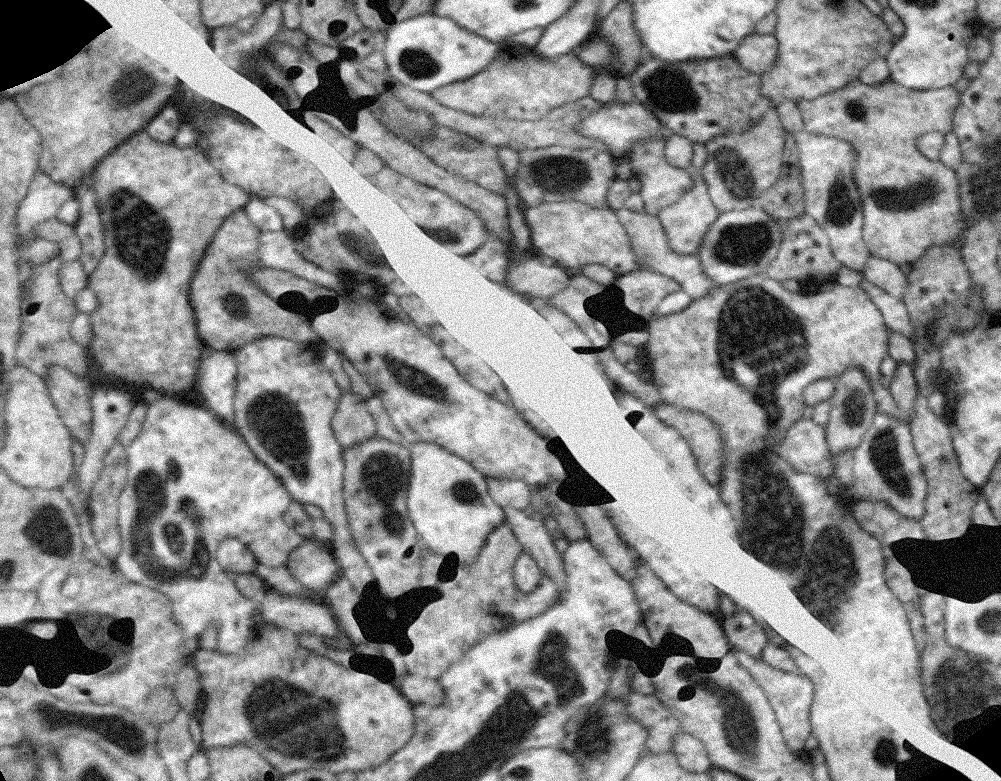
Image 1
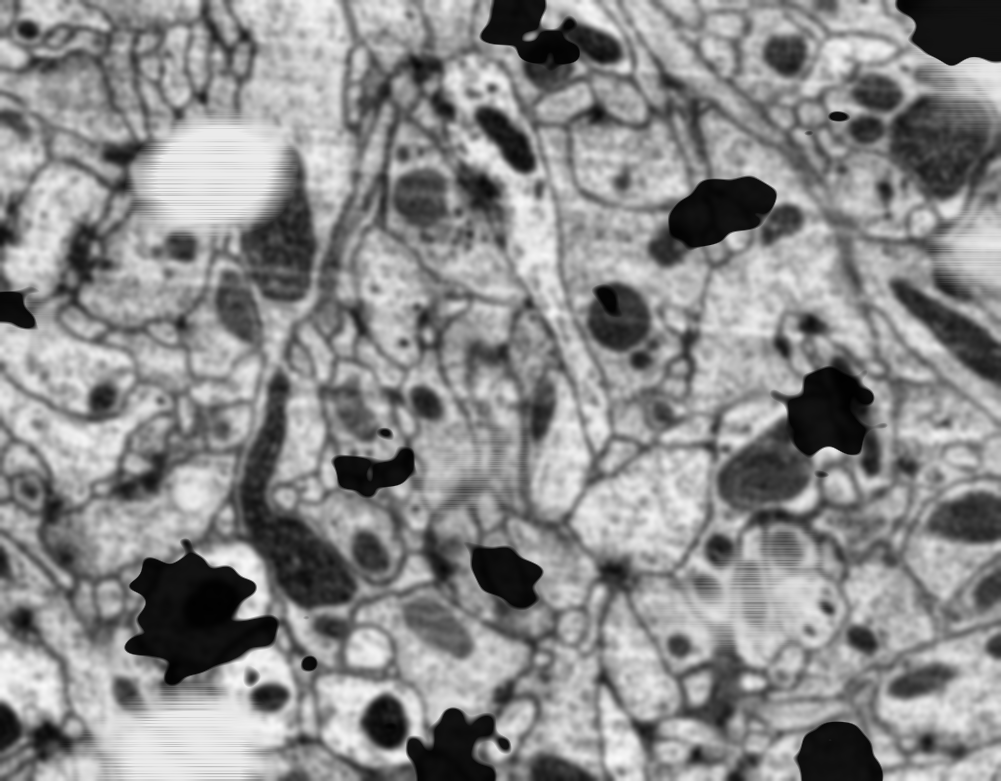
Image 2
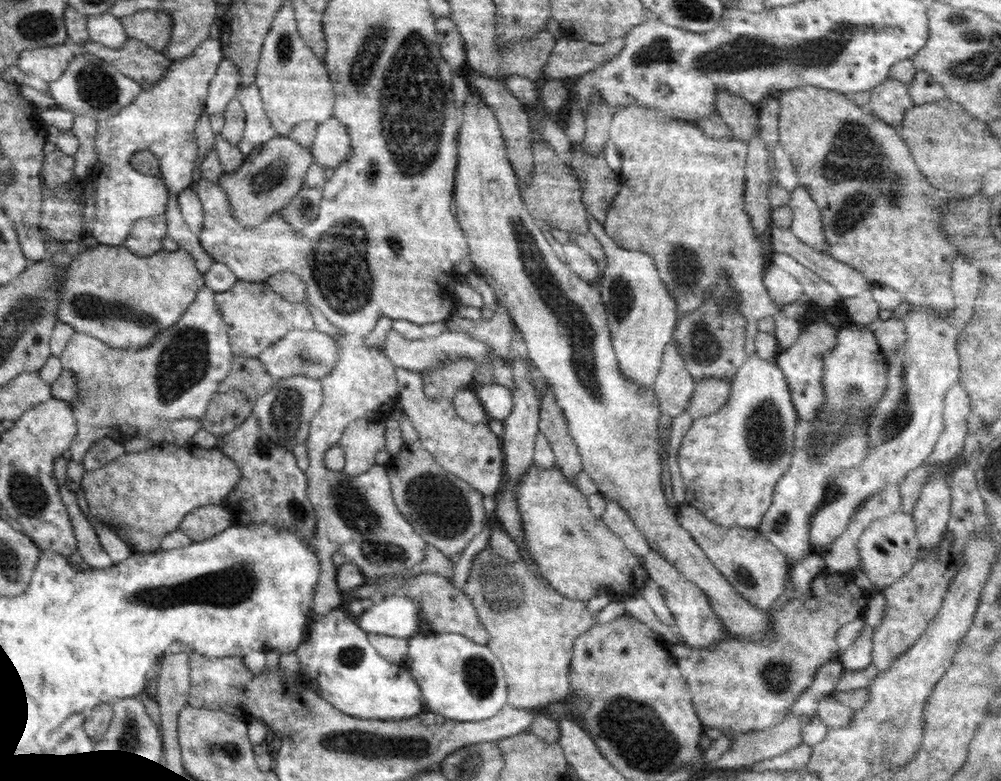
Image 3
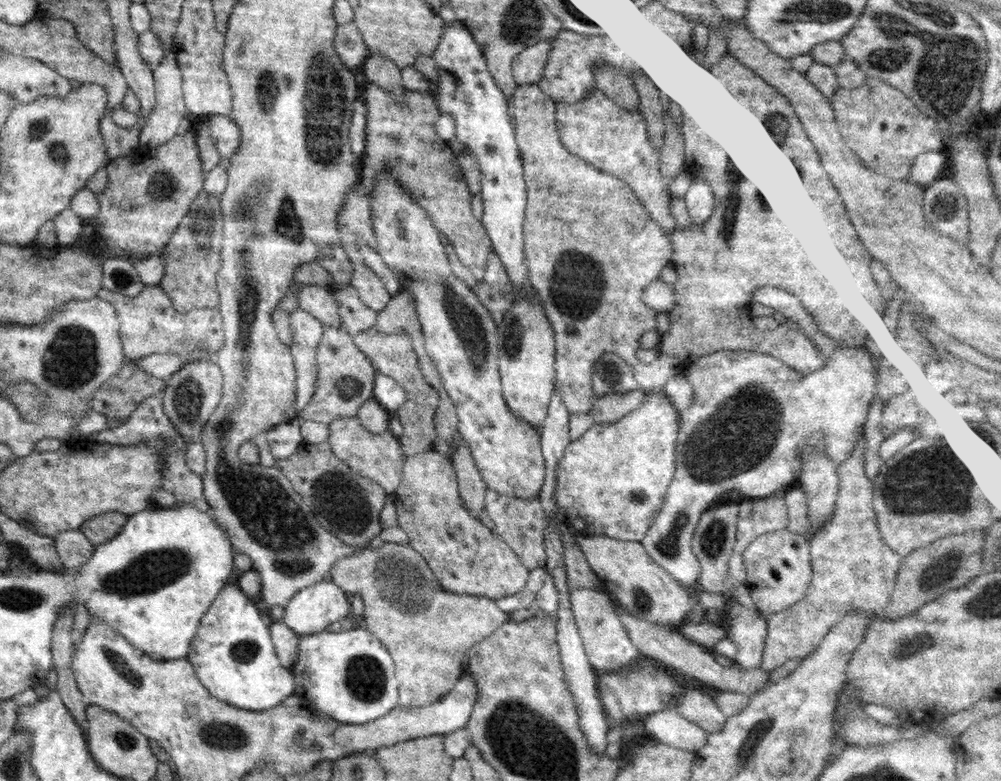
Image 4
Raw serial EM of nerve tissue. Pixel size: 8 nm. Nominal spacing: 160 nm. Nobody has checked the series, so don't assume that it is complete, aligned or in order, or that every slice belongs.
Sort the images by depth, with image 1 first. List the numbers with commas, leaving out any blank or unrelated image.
1, 3, 4, 2

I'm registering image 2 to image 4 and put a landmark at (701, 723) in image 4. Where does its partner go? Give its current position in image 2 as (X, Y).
(735, 758)

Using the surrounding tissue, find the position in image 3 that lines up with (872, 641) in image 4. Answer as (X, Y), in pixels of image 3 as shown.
(984, 628)

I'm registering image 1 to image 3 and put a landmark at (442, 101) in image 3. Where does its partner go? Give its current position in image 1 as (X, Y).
(744, 534)

